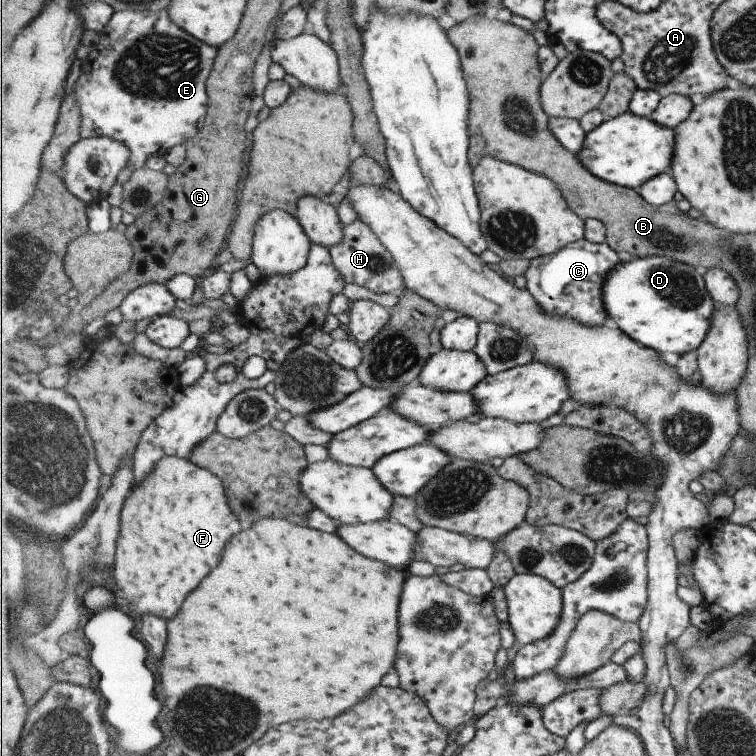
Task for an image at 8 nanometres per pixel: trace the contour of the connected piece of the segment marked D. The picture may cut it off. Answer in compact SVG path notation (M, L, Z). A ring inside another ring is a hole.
M665 256L637 257L621 262L607 274L603 302L611 324L647 348L673 359L698 350L715 316L715 301L704 276L692 265Z

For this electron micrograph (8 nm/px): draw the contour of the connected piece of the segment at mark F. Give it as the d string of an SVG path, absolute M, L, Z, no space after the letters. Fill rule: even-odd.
M171 455L161 458L155 470L141 480L125 501L113 570L114 588L120 600L129 600L133 614L153 614L173 620L187 596L219 566L223 546L241 532L239 518L231 512L227 490L217 474L197 466L190 458Z

